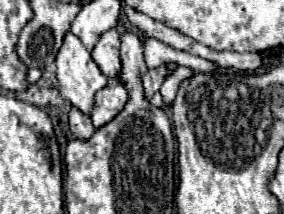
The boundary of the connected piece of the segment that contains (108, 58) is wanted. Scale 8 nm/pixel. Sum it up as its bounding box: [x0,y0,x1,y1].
[92,29,122,81]

